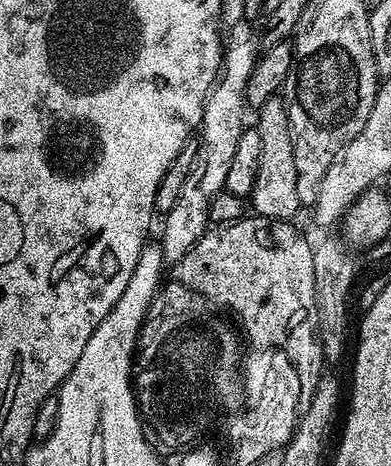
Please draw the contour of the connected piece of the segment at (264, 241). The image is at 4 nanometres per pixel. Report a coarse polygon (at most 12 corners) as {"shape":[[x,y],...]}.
{"shape":[[289,221],[207,229],[210,295],[301,379],[323,373],[314,246]]}

